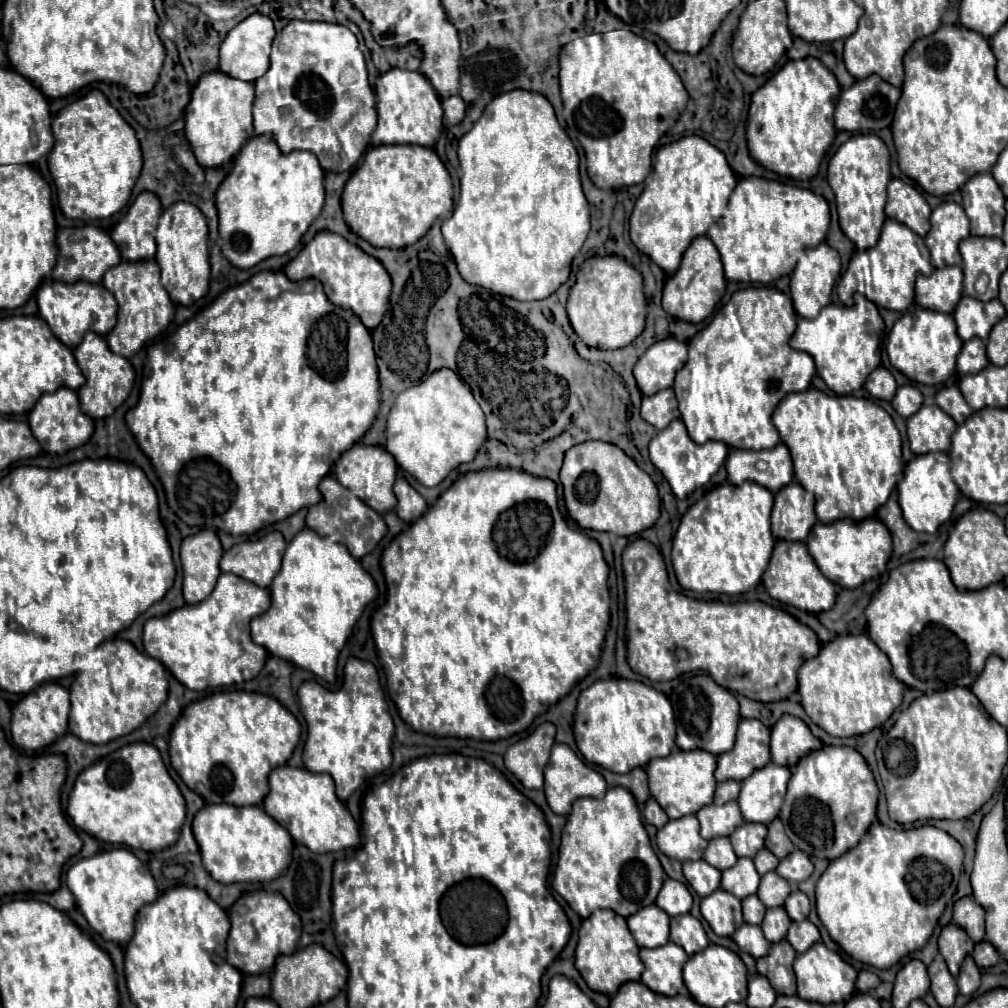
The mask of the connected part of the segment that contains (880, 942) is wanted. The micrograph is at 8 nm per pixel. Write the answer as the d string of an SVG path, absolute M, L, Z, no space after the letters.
M873 821L859 845L849 849L845 855L833 859L817 881L817 915L829 931L831 939L837 941L845 953L877 969L889 969L903 955L921 949L929 941L945 905L957 891L961 867L963 847L947 831L933 825L899 831L879 821Z

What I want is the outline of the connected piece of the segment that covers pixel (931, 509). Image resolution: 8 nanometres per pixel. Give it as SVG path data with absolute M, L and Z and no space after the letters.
M937 451L937 453L925 453L913 457L903 469L903 479L897 483L897 493L907 525L915 531L935 533L939 525L949 519L955 501L959 497L959 489L949 473L949 455Z

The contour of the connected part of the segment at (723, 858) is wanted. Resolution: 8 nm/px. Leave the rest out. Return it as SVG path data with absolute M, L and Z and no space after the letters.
M715 837L713 841L709 841L703 859L709 865L717 867L719 871L725 871L725 869L729 869L729 867L735 865L737 855L733 853L733 847L729 845L729 837Z

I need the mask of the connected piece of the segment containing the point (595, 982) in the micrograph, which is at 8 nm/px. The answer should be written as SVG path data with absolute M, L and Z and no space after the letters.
M597 909L587 919L583 919L579 929L579 943L575 949L575 967L593 991L605 995L615 995L617 989L627 981L639 981L643 963L625 917L613 913L611 909Z

